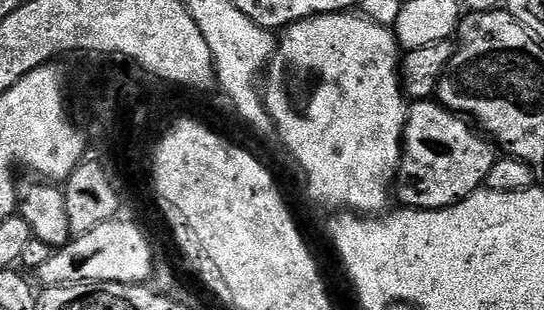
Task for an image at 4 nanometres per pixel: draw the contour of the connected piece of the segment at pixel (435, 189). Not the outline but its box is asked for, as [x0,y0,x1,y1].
[398,100,496,210]

